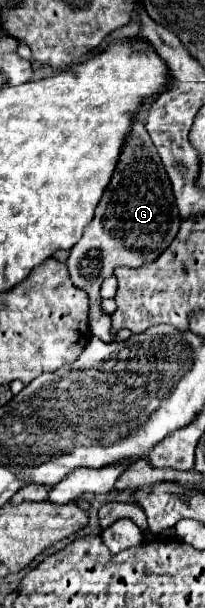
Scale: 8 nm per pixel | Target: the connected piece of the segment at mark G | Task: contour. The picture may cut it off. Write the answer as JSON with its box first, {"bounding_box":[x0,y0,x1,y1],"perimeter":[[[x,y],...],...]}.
{"bounding_box":[66,115,180,319],"perimeter":[[[136,115],[122,145],[110,185],[98,203],[96,215],[84,229],[82,239],[74,245],[66,261],[74,287],[88,293],[88,315],[96,319],[104,315],[102,307],[98,307],[98,289],[100,283],[114,273],[114,267],[140,267],[154,261],[176,237],[178,227],[180,215],[170,181],[142,119]]]}

